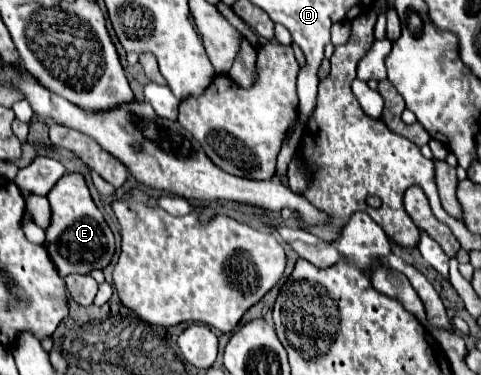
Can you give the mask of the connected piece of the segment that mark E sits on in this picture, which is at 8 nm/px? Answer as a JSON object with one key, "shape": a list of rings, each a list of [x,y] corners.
{"shape":[[[64,174],[48,194],[52,218],[46,228],[46,250],[64,278],[68,274],[90,274],[96,268],[106,268],[114,256],[114,236],[102,212],[92,202],[82,174]]]}

